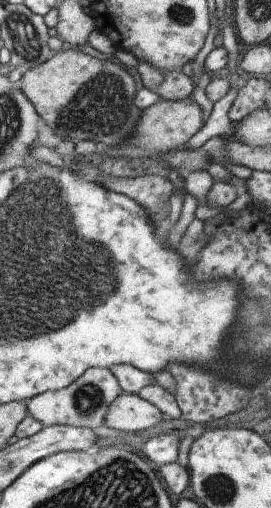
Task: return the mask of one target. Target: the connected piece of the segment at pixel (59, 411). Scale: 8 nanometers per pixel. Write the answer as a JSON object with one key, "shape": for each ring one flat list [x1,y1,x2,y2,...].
{"shape":[[88,368,61,390,45,391,25,402,26,410,43,427,53,425,72,426,95,430,104,424,104,416,110,402,122,390,109,369]]}

